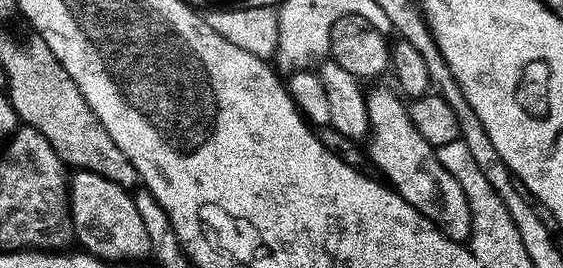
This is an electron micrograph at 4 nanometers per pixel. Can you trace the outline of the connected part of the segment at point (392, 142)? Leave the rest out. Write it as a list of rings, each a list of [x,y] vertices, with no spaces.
[[[376,93],[368,97],[368,124],[370,142],[372,141],[372,161],[385,173],[387,184],[395,189],[419,213],[426,215],[440,226],[442,232],[452,241],[461,243],[471,238],[471,215],[467,207],[466,195],[463,194],[458,180],[446,169],[441,161],[441,154],[421,135],[418,127],[412,122],[412,115],[407,104],[403,105],[392,93]]]

